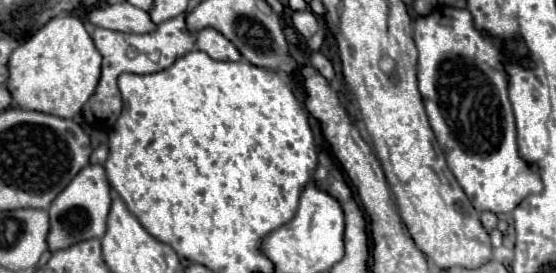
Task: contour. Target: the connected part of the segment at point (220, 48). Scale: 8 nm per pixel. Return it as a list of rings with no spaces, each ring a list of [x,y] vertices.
[[[203,28],[197,32],[197,48],[207,52],[213,60],[241,60],[237,48],[215,28]]]

